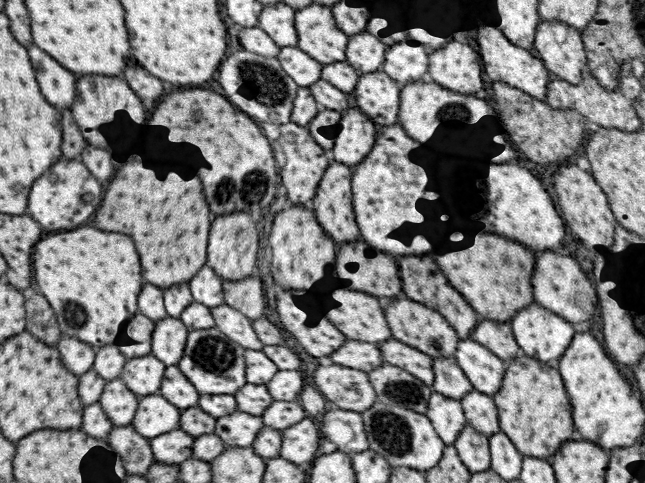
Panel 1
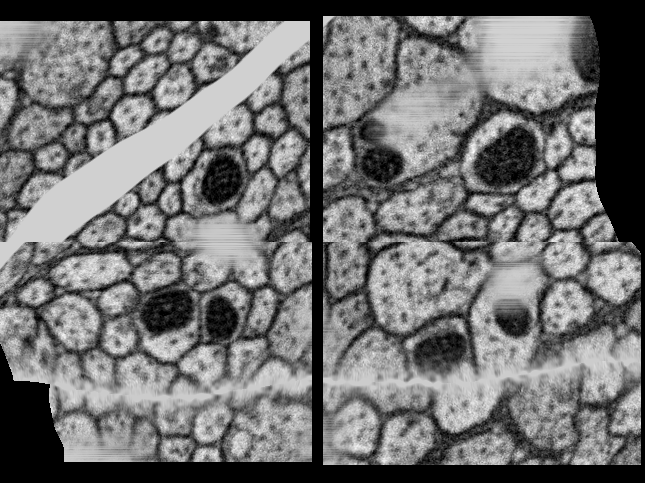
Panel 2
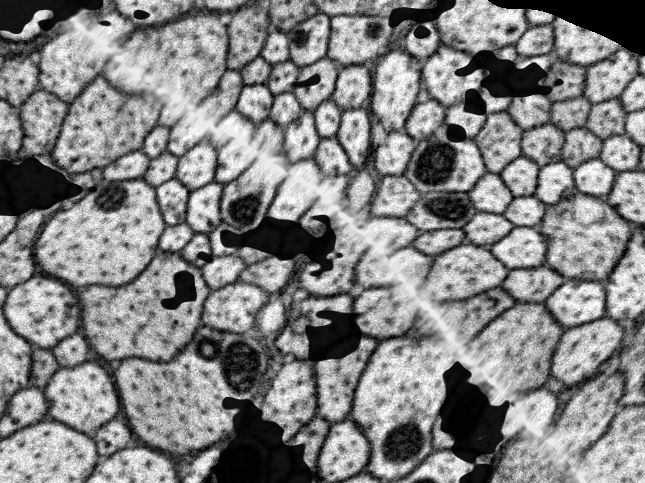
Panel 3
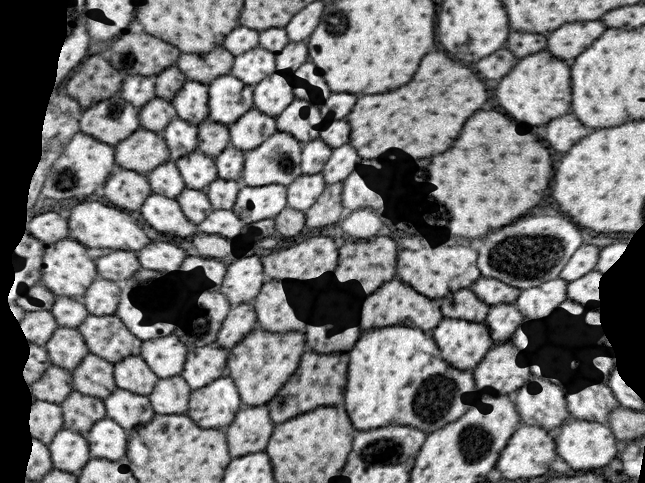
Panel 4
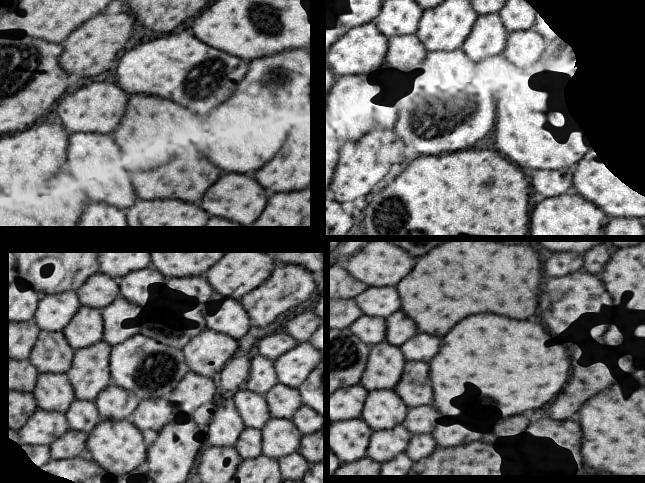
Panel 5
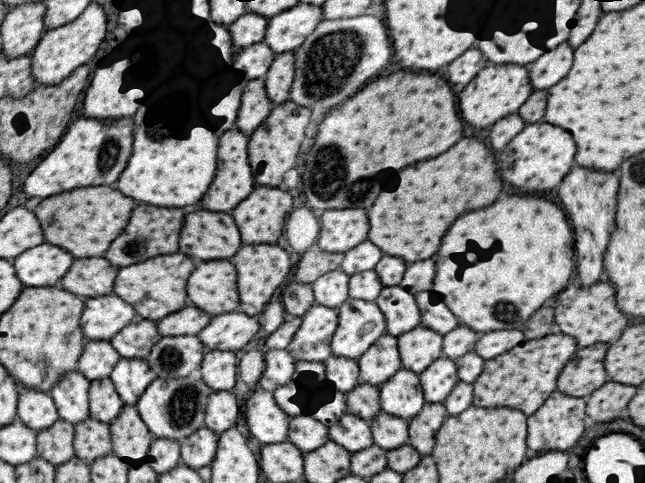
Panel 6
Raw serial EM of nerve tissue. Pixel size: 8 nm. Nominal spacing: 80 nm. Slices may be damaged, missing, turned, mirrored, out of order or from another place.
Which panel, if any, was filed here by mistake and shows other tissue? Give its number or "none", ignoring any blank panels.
none

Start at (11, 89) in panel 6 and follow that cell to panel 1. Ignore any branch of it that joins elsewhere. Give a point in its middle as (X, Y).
(613, 110)

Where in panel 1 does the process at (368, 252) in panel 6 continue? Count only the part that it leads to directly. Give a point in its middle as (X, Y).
(204, 288)

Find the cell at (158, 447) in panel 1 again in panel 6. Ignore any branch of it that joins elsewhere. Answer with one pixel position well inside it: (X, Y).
(389, 433)

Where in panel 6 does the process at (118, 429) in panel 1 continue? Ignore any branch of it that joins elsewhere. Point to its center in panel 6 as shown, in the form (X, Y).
(423, 429)

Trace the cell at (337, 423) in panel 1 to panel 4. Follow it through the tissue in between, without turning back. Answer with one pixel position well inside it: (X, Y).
(162, 256)

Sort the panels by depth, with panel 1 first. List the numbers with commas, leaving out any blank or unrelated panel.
1, 2, 5, 3, 4, 6

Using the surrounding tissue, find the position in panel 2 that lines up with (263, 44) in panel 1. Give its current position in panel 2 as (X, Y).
(553, 150)

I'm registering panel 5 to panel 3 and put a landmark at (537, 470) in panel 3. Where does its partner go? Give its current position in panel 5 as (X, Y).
(143, 0)

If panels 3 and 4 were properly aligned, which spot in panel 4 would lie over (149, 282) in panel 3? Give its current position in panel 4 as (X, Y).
(388, 103)

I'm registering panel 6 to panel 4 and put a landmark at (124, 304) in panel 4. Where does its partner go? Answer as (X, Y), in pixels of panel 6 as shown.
(164, 432)

